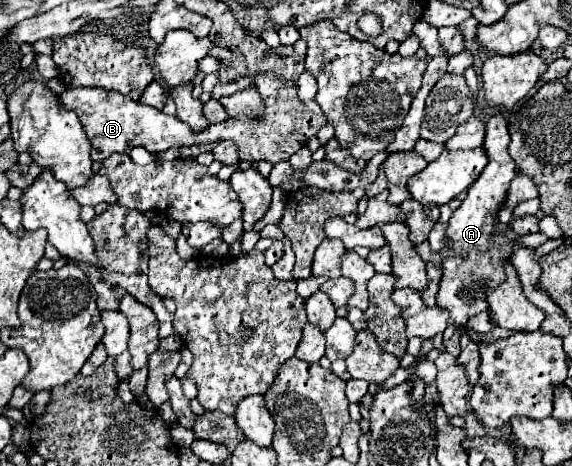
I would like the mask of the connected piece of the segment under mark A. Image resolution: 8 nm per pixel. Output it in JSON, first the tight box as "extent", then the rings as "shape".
{"extent":[437,114,515,340],"shape":[[[495,114],[485,122],[485,140],[481,146],[489,162],[479,174],[479,180],[475,180],[475,184],[467,190],[467,198],[453,212],[447,228],[451,248],[443,252],[443,278],[437,292],[437,306],[449,310],[449,324],[443,332],[443,340],[449,340],[457,328],[467,324],[469,318],[489,308],[485,302],[485,286],[499,286],[505,280],[503,262],[513,252],[513,244],[493,228],[497,208],[505,204],[509,182],[515,176],[515,162],[507,154],[509,132],[503,114]]]}

